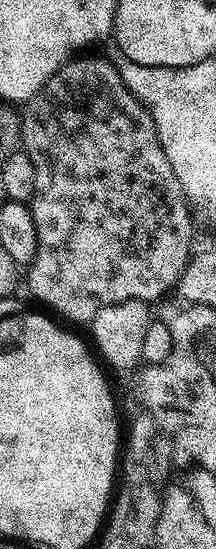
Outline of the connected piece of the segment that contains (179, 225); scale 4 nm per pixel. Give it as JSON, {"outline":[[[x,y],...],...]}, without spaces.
{"outline":[[[76,56],[65,62],[64,65],[58,68],[58,72],[54,72],[54,76],[50,76],[50,80],[46,80],[44,87],[26,103],[20,114],[20,142],[22,143],[22,149],[30,156],[30,160],[34,160],[34,196],[30,203],[30,209],[34,216],[34,228],[38,232],[38,248],[36,249],[36,255],[32,262],[27,263],[26,266],[26,270],[28,270],[28,290],[42,305],[49,306],[49,308],[44,308],[47,308],[49,311],[57,310],[57,312],[61,314],[61,316],[59,315],[61,319],[69,318],[72,322],[84,322],[84,324],[88,324],[91,323],[94,315],[98,312],[102,312],[102,308],[106,308],[110,304],[122,304],[126,300],[138,300],[139,302],[152,304],[155,303],[155,298],[162,297],[171,286],[173,289],[173,287],[179,283],[182,272],[188,263],[188,259],[191,258],[194,253],[194,247],[192,247],[192,218],[194,219],[194,211],[192,207],[188,205],[188,197],[182,188],[182,184],[178,184],[178,176],[174,176],[174,168],[170,168],[170,160],[166,160],[166,152],[162,152],[162,144],[158,140],[158,132],[154,128],[154,120],[150,116],[150,112],[132,95],[130,88],[126,88],[122,76],[116,70],[115,61],[108,59],[107,62],[104,58],[84,57],[88,56]]]}

